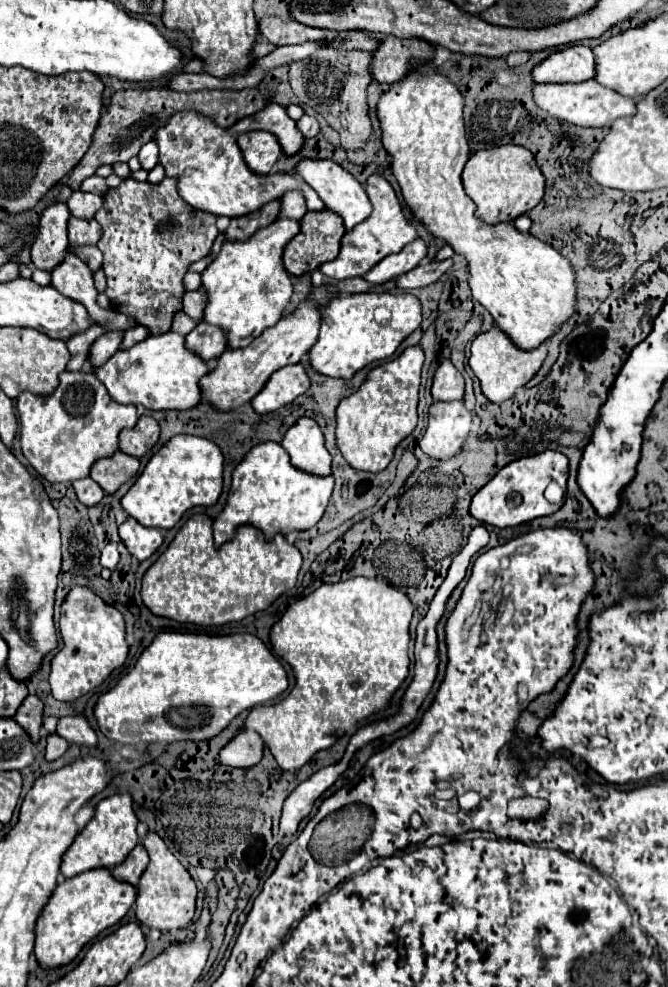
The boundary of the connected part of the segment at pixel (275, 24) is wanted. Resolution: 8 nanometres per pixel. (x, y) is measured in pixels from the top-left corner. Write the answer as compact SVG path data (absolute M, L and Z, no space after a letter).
M263 17L263 21L259 21L259 31L275 45L295 45L305 41L317 41L329 35L329 31L307 27L283 17Z

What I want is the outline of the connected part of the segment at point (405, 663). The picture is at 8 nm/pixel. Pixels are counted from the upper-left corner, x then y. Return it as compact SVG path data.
M353 577L349 581L341 581L341 583L329 583L329 585L321 585L319 589L315 589L311 595L299 599L297 603L293 603L287 613L283 615L283 619L279 619L279 623L275 623L275 627L271 629L271 643L273 643L273 649L279 657L283 657L295 671L297 675L297 685L295 689L291 691L291 695L283 701L274 705L259 705L253 708L253 711L249 713L247 717L247 727L251 727L251 731L245 731L241 735L237 735L227 747L223 747L223 751L219 753L219 761L223 765L229 765L229 767L237 767L237 769L251 769L255 767L259 761L261 761L261 739L265 741L265 745L271 749L273 757L277 759L279 767L281 769L287 769L287 771L299 771L317 751L323 751L323 749L329 749L337 737L341 733L345 733L351 725L367 719L369 715L377 713L377 711L383 711L389 707L389 701L393 697L393 693L401 687L401 683L407 679L409 675L409 655L407 655L407 647L409 647L409 623L411 623L411 617L413 617L413 605L409 601L409 597L405 593L401 593L397 587L385 583L385 581L379 581L379 579L367 579L367 577Z

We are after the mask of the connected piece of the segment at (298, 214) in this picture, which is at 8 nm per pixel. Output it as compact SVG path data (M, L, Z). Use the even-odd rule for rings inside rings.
M297 189L287 191L283 197L283 211L279 217L293 217L293 219L301 219L307 213L307 205L305 205L305 195Z

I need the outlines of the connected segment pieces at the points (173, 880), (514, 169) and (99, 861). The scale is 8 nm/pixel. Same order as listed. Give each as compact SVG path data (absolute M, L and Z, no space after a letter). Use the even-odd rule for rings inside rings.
M149 831L141 843L149 853L149 865L143 871L139 887L137 887L137 901L135 901L137 919L145 923L147 927L153 927L159 931L187 927L195 913L195 895L197 895L197 887L191 875L177 861L177 857L167 849L167 845L157 833Z
M503 145L471 155L463 171L463 187L477 205L477 217L489 225L497 225L503 221L511 223L531 211L543 199L545 177L531 151L519 145Z
M117 793L111 795L107 799L103 799L97 809L95 809L95 817L87 823L87 827L75 837L73 845L63 853L61 857L61 873L63 877L75 877L83 871L91 871L91 869L113 869L117 865L121 865L127 855L131 853L131 849L139 843L135 827L137 827L137 817L133 815L133 799L129 793Z

